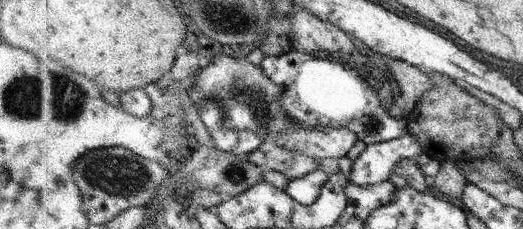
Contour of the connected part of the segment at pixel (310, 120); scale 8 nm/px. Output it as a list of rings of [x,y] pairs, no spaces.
[[[289,47],[283,55],[268,56],[261,64],[265,74],[282,88],[281,104],[287,108],[289,118],[301,126],[352,129],[366,145],[398,139],[408,132],[406,117],[385,112],[359,72],[339,60]]]

